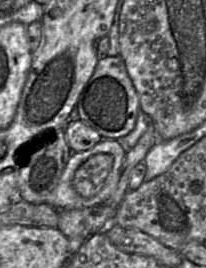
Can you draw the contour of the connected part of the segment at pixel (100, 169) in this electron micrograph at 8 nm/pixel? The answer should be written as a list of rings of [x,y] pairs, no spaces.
[[[97,154],[76,170],[72,186],[84,198],[95,196],[103,187],[113,165],[113,158],[109,154]]]

